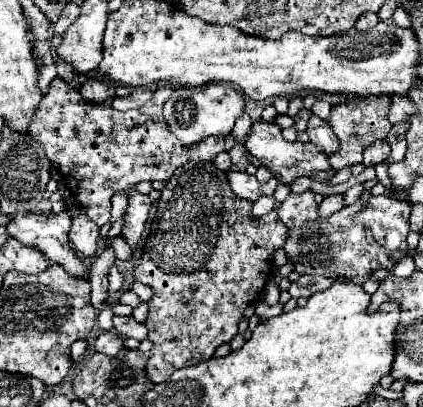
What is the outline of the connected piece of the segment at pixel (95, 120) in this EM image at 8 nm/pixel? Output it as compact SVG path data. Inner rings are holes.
M54 77L50 83L50 91L48 95L40 101L38 111L34 113L34 123L30 123L30 137L34 141L38 141L44 149L48 159L58 165L58 171L62 173L62 179L66 181L68 189L72 195L78 195L78 203L80 207L84 207L86 215L96 223L96 225L104 225L110 217L110 199L114 193L118 191L126 191L128 195L128 208L126 210L125 222L121 235L126 240L132 251L138 249L138 241L144 233L144 223L148 219L148 212L152 207L152 199L150 195L138 193L136 185L140 181L154 181L154 179L170 179L172 173L182 167L188 161L206 161L210 162L218 153L224 151L224 139L218 141L209 137L207 140L190 145L182 145L168 129L164 117L162 117L162 105L164 99L162 97L152 97L146 105L142 105L140 109L130 109L130 111L116 111L108 105L90 105L84 99L78 99L78 93L74 87L64 89L62 85L68 85L62 77ZM74 97L74 103L68 105L66 99Z

